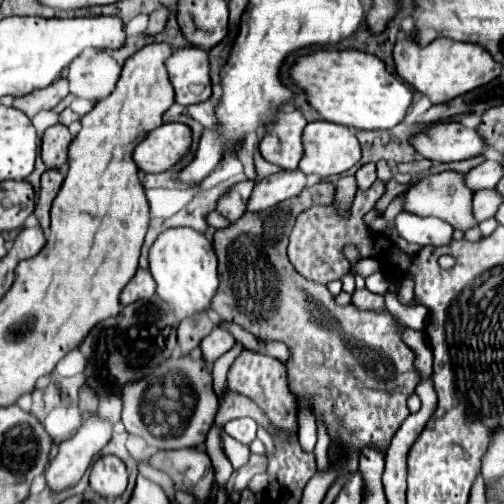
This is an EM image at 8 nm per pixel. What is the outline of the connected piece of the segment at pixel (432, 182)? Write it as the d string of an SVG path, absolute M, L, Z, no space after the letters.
M444 170L444 172L438 172L438 174L430 174L430 176L422 178L416 186L412 186L410 192L406 194L404 210L414 212L418 216L436 216L436 218L452 224L456 230L466 232L468 228L478 226L478 222L472 214L472 196L474 196L474 190L470 190L466 186L462 172Z

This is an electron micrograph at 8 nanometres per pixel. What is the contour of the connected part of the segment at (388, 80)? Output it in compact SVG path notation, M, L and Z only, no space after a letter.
M316 50L314 54L298 56L290 68L290 80L304 90L308 104L320 114L322 120L360 130L394 128L398 122L404 120L412 104L412 90L400 78L390 74L378 56L360 50Z

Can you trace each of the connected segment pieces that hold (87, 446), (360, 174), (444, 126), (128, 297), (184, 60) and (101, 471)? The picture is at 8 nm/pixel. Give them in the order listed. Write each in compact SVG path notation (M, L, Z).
M94 416L82 424L82 428L68 440L58 446L56 458L48 464L44 476L46 486L52 492L62 492L84 476L92 458L100 452L104 444L108 444L112 436L112 424L100 416Z
M362 164L356 172L356 180L358 188L368 188L368 184L376 180L376 164Z
M436 122L420 134L410 136L410 144L418 154L436 162L458 162L484 152L486 144L476 130L460 122Z
M138 268L138 272L134 274L134 278L122 290L120 302L126 306L126 304L132 304L136 300L150 298L150 296L154 296L154 292L156 292L156 282L154 282L152 274L148 270Z
M196 46L178 48L166 60L166 68L176 90L178 104L182 106L200 104L212 94L208 52Z
M108 454L100 456L92 468L90 468L90 488L94 492L102 492L106 498L116 498L126 490L128 484L128 472L120 458Z

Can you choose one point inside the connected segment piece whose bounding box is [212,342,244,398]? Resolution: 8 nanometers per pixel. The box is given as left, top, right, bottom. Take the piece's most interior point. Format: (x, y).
(219, 373)

